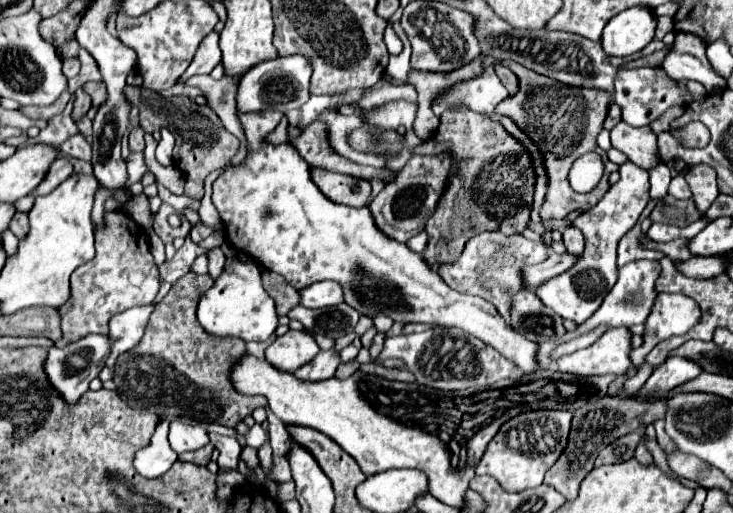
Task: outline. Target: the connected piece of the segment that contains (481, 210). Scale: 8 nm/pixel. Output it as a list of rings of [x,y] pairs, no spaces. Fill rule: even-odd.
[[[469,109],[445,111],[437,131],[421,147],[417,147],[415,153],[433,155],[441,151],[453,151],[455,173],[449,179],[435,213],[425,225],[425,231],[429,233],[425,261],[431,267],[453,261],[463,251],[467,239],[481,231],[495,229],[505,235],[515,235],[527,229],[537,179],[533,159],[523,143],[515,139],[501,123],[483,113]]]

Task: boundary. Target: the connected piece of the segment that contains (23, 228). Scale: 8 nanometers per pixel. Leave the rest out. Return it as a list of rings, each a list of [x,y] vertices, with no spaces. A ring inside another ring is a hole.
[[[17,211],[17,213],[15,213],[15,217],[11,219],[9,229],[17,235],[17,239],[23,239],[23,237],[27,235],[27,231],[29,231],[29,217],[27,217],[27,213]]]

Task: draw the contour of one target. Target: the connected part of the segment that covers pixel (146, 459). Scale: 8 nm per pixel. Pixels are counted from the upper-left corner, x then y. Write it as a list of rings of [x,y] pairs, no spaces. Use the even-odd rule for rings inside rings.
[[[161,421],[151,437],[151,443],[141,451],[137,451],[133,465],[139,475],[147,479],[157,479],[165,471],[169,471],[169,467],[177,461],[177,453],[171,449],[167,441],[167,433],[169,433],[169,421]]]

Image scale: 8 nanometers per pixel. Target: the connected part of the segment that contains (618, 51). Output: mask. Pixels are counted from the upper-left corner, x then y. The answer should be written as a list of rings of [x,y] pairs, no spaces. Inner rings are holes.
[[[647,7],[625,9],[603,29],[603,51],[611,57],[627,57],[647,47],[655,37],[655,15]]]

